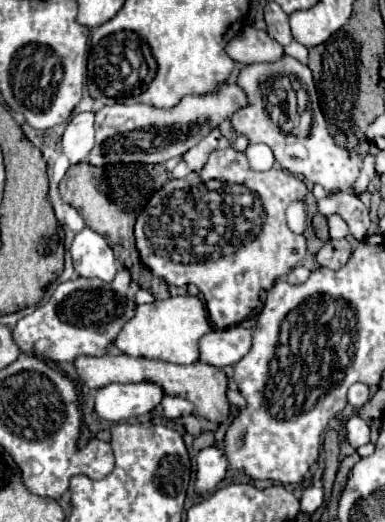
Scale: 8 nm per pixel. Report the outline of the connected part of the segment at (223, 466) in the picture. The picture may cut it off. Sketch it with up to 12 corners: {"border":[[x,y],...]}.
{"border":[[219,447],[197,455],[195,493],[211,493],[227,473]]}

